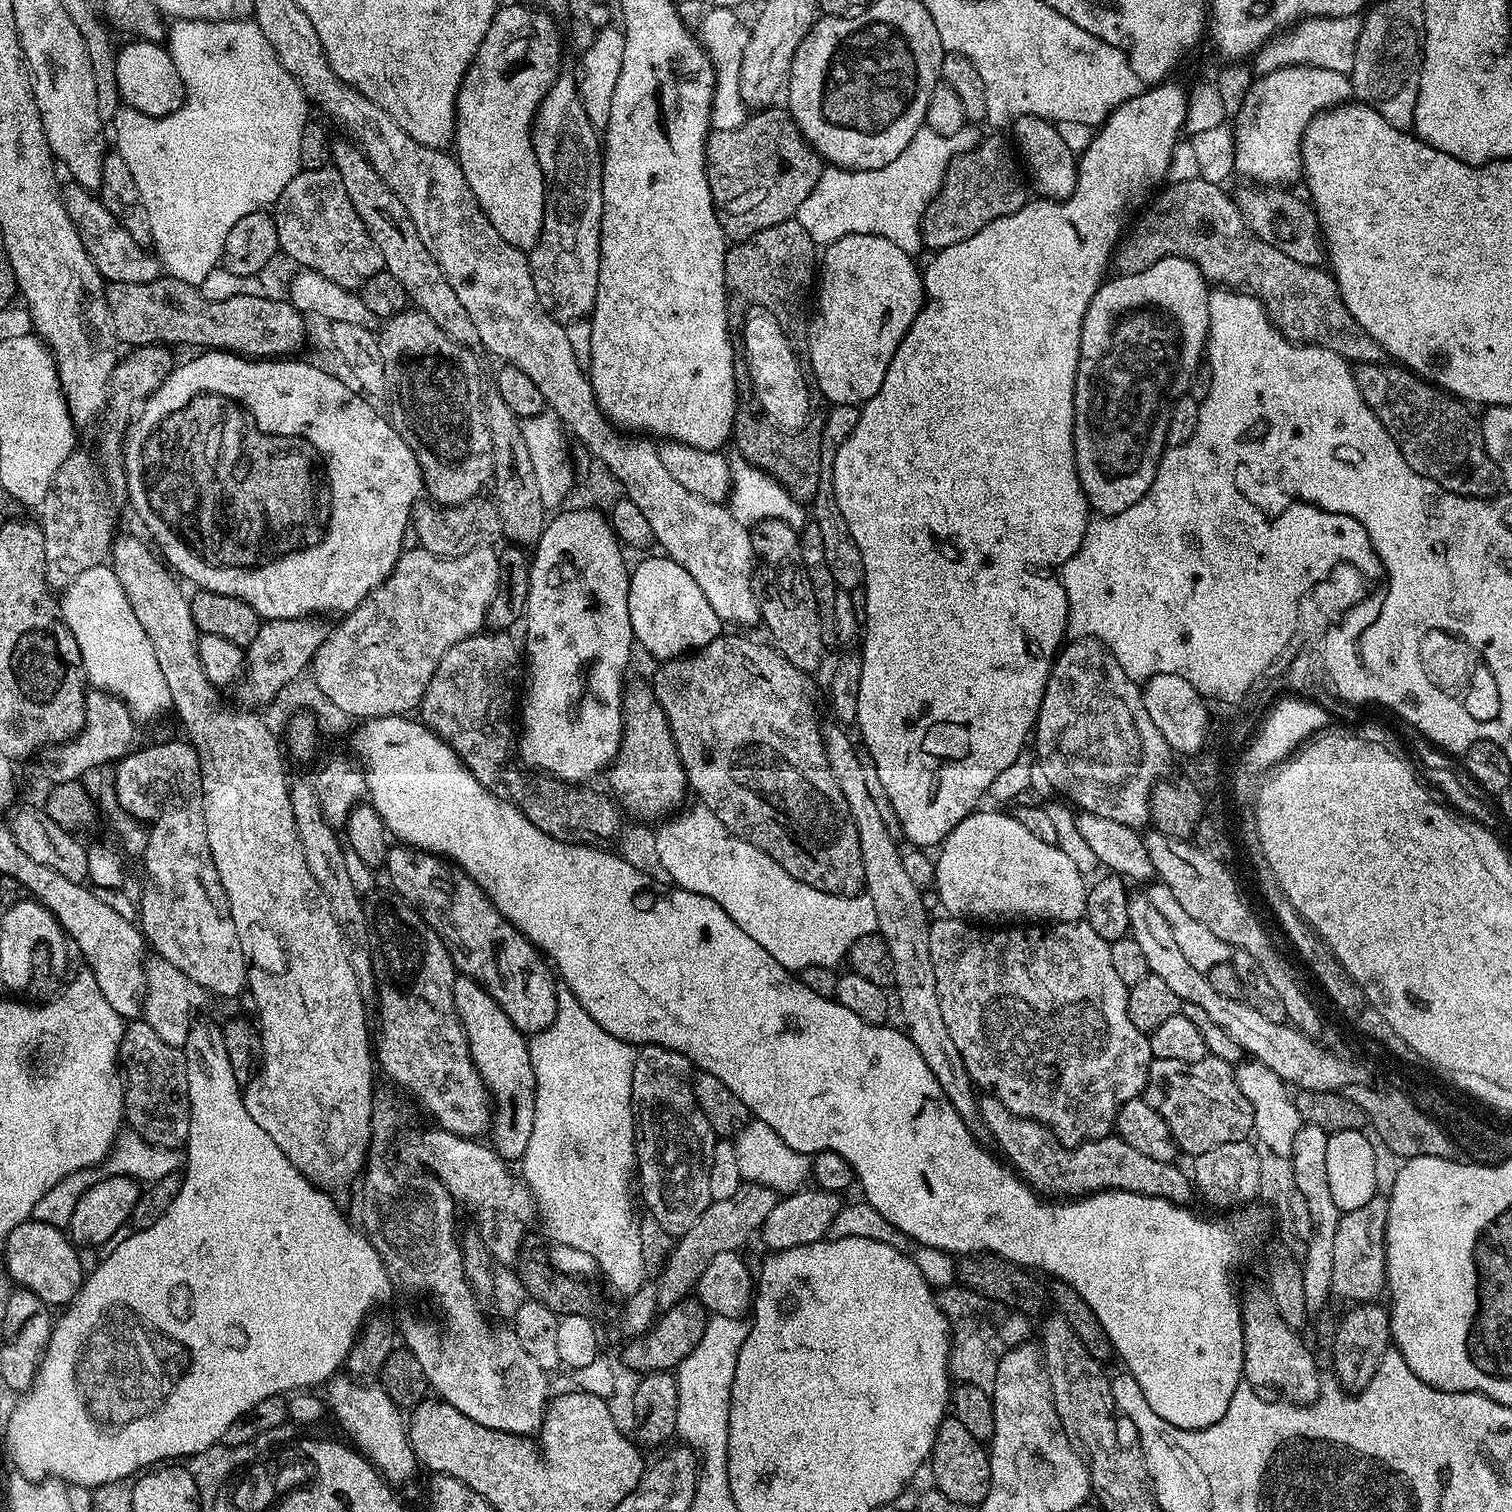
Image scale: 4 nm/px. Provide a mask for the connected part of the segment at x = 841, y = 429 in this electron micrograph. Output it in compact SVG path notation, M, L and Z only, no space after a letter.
M833 404L827 409L828 417L822 420L820 429L820 481L818 494L811 501L810 512L814 515L814 523L822 530L822 550L824 551L824 568L832 575L832 580L840 590L856 590L864 583L864 567L862 554L858 550L858 542L854 542L854 534L850 534L850 526L846 526L846 518L842 518L842 510L838 510L838 502L832 485L832 463L840 444L858 426L860 408L855 404Z

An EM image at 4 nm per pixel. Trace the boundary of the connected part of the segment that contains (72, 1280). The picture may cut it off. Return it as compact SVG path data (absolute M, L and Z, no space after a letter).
M31 1218L14 1226L7 1242L2 1245L4 1264L16 1286L33 1292L40 1301L49 1306L71 1304L84 1282L86 1267L84 1268L76 1251L77 1245L61 1229Z

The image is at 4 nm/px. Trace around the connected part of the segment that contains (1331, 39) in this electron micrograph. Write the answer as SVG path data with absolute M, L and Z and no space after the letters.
M1343 15L1342 18L1329 16L1304 17L1289 32L1277 34L1264 43L1252 58L1254 72L1257 75L1272 73L1278 67L1292 67L1294 65L1310 65L1312 68L1334 70L1347 75L1353 68L1354 50L1357 46L1358 34L1361 33L1363 21L1357 16Z

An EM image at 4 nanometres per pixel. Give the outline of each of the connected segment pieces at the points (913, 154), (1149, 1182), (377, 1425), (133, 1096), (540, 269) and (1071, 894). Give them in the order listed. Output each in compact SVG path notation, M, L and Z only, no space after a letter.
M927 126L920 128L918 134L910 138L910 146L906 146L894 162L878 170L852 172L848 168L825 167L818 186L810 190L795 219L818 246L832 244L838 238L846 238L846 234L874 234L890 238L890 242L906 250L908 256L919 257L924 248L920 233L924 211L938 194L952 159L980 143L982 132L976 128L979 127L965 126L955 134L938 134Z
M991 1094L979 1097L978 1118L996 1139L995 1147L1002 1153L1003 1159L1037 1193L1049 1192L1052 1198L1079 1198L1094 1192L1137 1192L1161 1196L1182 1205L1189 1203L1192 1192L1194 1196L1194 1184L1185 1169L1183 1172L1176 1168L1175 1163L1146 1158L1146 1154L1138 1154L1134 1146L1126 1146L1126 1142L1115 1134L1069 1146L1062 1143L1045 1124L1010 1114L1010 1110L1006 1110L1006 1106L1002 1106L1002 1102L998 1102L998 1098Z
M337 1374L333 1376L326 1385L326 1391L328 1391L328 1396L326 1395L327 1407L330 1409L331 1415L332 1412L336 1415L337 1422L344 1427L345 1434L349 1436L347 1439L355 1445L360 1455L367 1458L385 1480L393 1485L404 1484L415 1474L416 1468L418 1469L418 1461L412 1449L412 1443L408 1440L405 1413L396 1407L396 1403L384 1393L383 1388L379 1386L364 1387L368 1386L357 1382L351 1375Z
M142 1018L125 1027L118 1061L124 1078L126 1124L146 1142L159 1148L183 1149L190 1130L190 1098L183 1051L162 1042Z
M561 74L552 83L552 88L546 94L546 98L536 109L536 119L532 125L532 145L538 158L538 166L544 175L544 221L540 231L540 241L536 243L531 252L527 253L530 274L534 278L534 294L538 294L538 302L551 314L554 319L567 326L574 320L585 319L591 313L596 295L598 294L598 266L600 265L600 219L602 218L602 174L604 173L604 162L602 159L602 140L598 135L598 128L592 124L587 110L584 107L584 100L580 97L578 80L575 75Z
M977 810L971 816L965 818L962 822L958 822L956 829L944 839L943 844L939 845L938 853L940 857L935 857L935 885L934 892L940 895L940 904L945 908L947 915L952 918L959 918L969 922L988 922L984 920L1004 920L1000 922L1055 922L1057 924L1071 924L1084 920L1084 907L1086 906L1086 898L1088 897L1088 888L1084 880L1085 873L1079 872L1070 858L1062 852L1056 844L1047 844L1042 842L1042 838L1034 838L1034 834L1030 834L1030 830L1026 830L1026 826L1022 826L1022 822L1018 822L1015 815L1006 813L1004 810L996 810L1000 812L983 812Z

